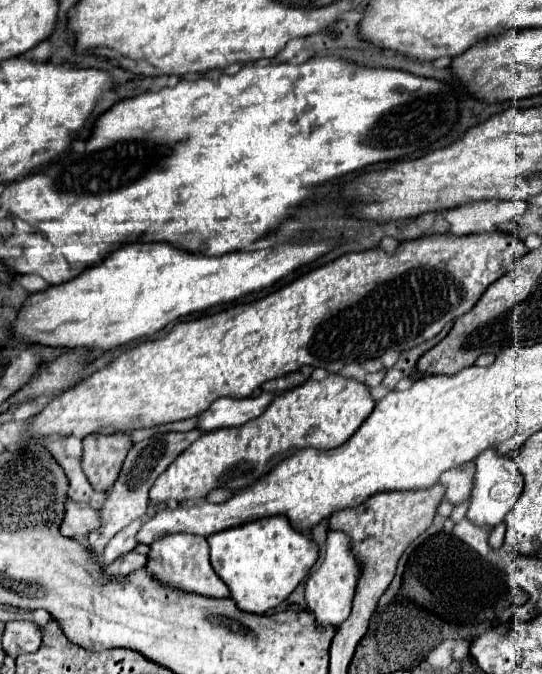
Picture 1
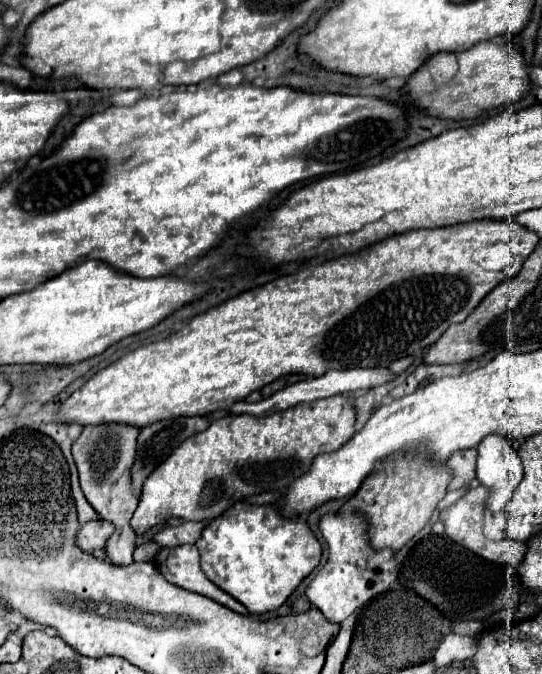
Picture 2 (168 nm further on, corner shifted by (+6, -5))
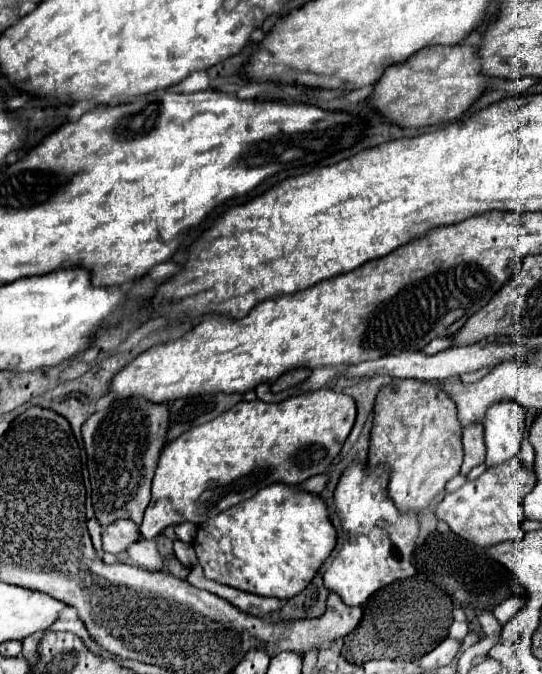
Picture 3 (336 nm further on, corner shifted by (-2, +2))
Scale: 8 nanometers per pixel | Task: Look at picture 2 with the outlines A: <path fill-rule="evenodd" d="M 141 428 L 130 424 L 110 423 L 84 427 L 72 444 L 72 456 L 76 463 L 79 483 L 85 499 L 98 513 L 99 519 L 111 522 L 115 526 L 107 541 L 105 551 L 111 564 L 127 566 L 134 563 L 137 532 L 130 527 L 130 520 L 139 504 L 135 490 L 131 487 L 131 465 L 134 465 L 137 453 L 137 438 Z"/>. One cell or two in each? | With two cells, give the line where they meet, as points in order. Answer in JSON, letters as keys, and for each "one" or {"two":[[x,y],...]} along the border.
{"A":"one"}

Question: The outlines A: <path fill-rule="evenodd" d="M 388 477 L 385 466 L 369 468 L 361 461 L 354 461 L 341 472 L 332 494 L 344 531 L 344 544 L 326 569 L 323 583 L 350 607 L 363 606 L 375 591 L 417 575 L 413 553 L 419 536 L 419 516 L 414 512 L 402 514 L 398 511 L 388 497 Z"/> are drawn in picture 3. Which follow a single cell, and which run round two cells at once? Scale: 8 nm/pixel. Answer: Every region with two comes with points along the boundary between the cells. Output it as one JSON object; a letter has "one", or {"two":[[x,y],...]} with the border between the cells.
{"A":"one"}

